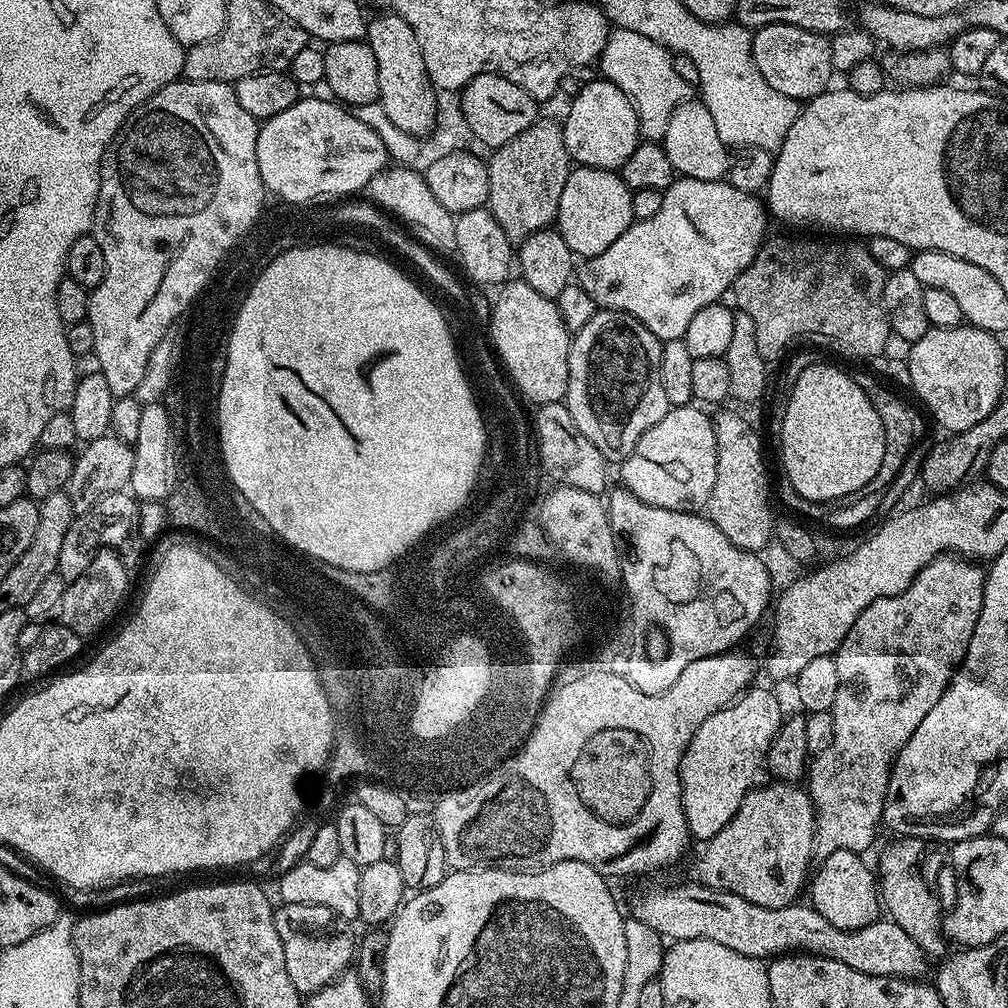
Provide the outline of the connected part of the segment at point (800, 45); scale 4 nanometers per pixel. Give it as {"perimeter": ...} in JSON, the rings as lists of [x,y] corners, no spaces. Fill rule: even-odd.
{"perimeter":[[[775,24],[755,29],[752,38],[754,62],[778,94],[786,94],[791,100],[807,102],[829,91],[834,71],[831,64],[831,39],[829,37],[802,30],[789,24]]]}

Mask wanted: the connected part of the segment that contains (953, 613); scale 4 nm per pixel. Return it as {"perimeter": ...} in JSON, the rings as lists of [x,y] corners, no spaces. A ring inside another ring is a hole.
{"perimeter":[[[941,554],[914,577],[906,590],[870,602],[836,649],[838,694],[831,710],[834,742],[830,742],[828,749],[815,753],[806,769],[806,791],[816,810],[816,839],[812,850],[817,861],[825,860],[838,850],[864,854],[875,842],[876,831],[882,828],[884,820],[884,799],[892,764],[910,734],[918,730],[922,718],[934,710],[934,702],[942,698],[957,668],[963,664],[976,619],[984,605],[985,579],[985,569],[979,563]]]}

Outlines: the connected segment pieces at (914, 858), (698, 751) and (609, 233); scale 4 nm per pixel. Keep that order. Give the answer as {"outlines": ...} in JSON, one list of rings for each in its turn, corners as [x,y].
{"outlines":[[[[902,836],[893,841],[885,850],[884,857],[880,860],[880,868],[878,867],[878,891],[883,907],[892,921],[902,926],[902,930],[906,930],[906,934],[910,934],[914,942],[918,942],[924,953],[932,958],[940,955],[943,957],[946,940],[942,935],[940,904],[928,885],[928,875],[931,874],[932,868],[924,864],[928,860],[927,854],[924,853],[925,841],[919,836]]],[[[753,686],[732,704],[719,708],[694,734],[690,746],[680,763],[680,785],[684,799],[684,813],[688,823],[688,831],[700,842],[707,842],[734,818],[734,814],[742,806],[746,794],[753,788],[761,787],[766,780],[768,767],[768,751],[778,734],[781,724],[786,719],[786,712],[780,709],[780,700],[768,688]]],[[[583,166],[569,171],[554,224],[573,254],[580,258],[602,254],[634,223],[632,194],[633,189],[620,177],[619,171]]]]}

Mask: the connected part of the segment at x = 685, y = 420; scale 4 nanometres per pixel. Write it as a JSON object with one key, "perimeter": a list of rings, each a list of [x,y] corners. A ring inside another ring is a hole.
{"perimeter":[[[700,406],[669,407],[668,412],[646,434],[638,438],[638,446],[619,465],[623,487],[635,494],[642,502],[650,506],[658,506],[675,512],[699,513],[710,498],[710,490],[714,490],[714,476],[718,474],[718,450],[714,438],[713,417],[707,416]]]}

